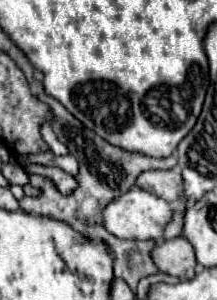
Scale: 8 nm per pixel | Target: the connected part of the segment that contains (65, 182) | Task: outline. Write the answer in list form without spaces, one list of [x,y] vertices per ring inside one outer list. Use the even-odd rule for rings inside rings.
[[[29,165],[29,167],[27,167],[27,171],[29,171],[29,173],[39,173],[39,175],[45,175],[45,177],[49,177],[49,179],[53,179],[61,193],[71,193],[71,191],[73,191],[73,187],[77,187],[77,183],[75,183],[73,175],[69,175],[69,173],[65,173],[65,171],[57,169],[57,167]]]

